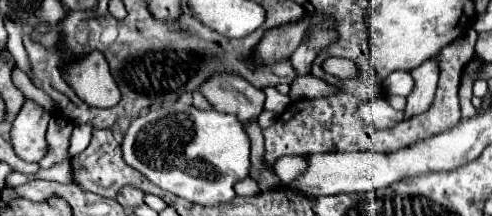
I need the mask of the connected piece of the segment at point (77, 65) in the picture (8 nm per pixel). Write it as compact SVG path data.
M93 52L83 60L73 60L65 66L65 80L75 88L77 96L95 108L111 108L121 100L119 88L111 76L107 60Z

